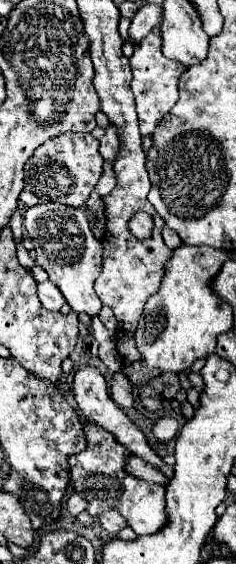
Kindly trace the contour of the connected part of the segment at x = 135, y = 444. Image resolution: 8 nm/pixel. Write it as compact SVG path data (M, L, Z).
M81 366L75 374L73 374L73 394L75 394L75 402L79 406L79 410L85 414L85 418L101 428L105 428L107 432L111 432L115 436L117 442L121 442L123 446L127 446L131 450L131 454L139 456L141 460L145 460L147 464L151 466L157 466L161 472L165 472L165 476L173 476L174 468L167 466L163 462L163 458L149 446L145 434L141 432L141 428L137 424L133 424L133 420L127 418L127 414L113 402L113 398L109 396L109 388L107 388L107 382L103 378L103 374L97 370L97 368L91 368L91 366Z

